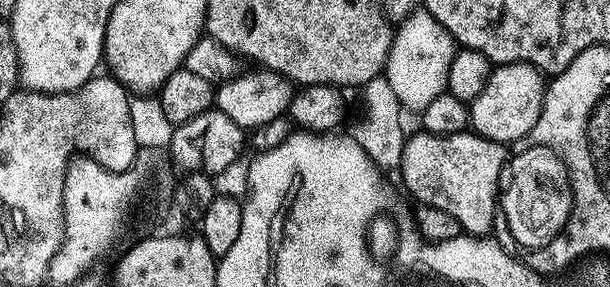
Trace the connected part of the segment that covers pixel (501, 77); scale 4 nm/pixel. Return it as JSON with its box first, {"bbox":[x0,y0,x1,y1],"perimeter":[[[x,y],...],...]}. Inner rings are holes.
{"bbox":[469,62,545,144],"perimeter":[[[504,62],[491,71],[481,96],[469,103],[469,126],[474,133],[494,142],[512,144],[530,135],[537,116],[541,116],[545,78],[527,62]]]}

